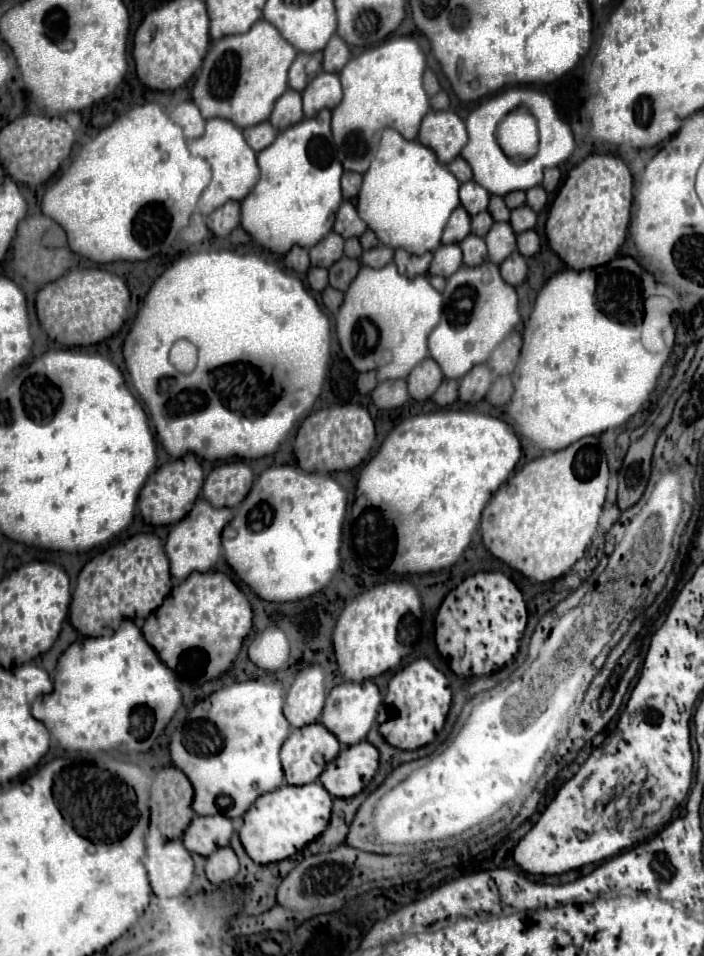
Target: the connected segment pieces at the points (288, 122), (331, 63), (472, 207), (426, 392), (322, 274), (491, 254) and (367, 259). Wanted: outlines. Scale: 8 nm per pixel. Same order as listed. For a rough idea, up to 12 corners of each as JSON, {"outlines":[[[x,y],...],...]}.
{"outlines":[[[288,88],[270,116],[276,130],[304,118],[300,92]],[[334,34],[324,48],[324,70],[340,72],[348,44]],[[474,180],[460,186],[460,204],[470,216],[488,208],[490,194]],[[426,358],[408,376],[414,400],[428,400],[442,382],[442,370]],[[310,268],[308,284],[312,290],[328,286],[326,268]],[[494,222],[484,242],[496,264],[516,250],[508,222]],[[374,246],[360,256],[366,266],[386,266],[394,258],[388,246]]]}

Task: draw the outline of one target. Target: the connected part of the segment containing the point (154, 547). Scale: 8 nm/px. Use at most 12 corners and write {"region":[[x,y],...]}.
{"region":[[136,534],[78,574],[70,622],[102,636],[172,588],[162,542]]}

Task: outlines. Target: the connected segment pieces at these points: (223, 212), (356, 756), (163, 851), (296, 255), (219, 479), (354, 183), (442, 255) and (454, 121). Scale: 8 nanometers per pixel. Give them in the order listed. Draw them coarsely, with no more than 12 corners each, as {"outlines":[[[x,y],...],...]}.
{"outlines":[[[226,202],[206,218],[216,236],[240,224],[240,202]],[[370,742],[344,748],[320,774],[338,798],[364,790],[378,770]],[[180,840],[146,852],[158,898],[180,896],[194,862]],[[294,246],[284,256],[286,268],[306,272],[308,248]],[[244,462],[216,466],[202,496],[216,508],[238,506],[252,488]],[[344,172],[342,196],[346,200],[360,192],[360,174]],[[458,244],[440,246],[430,276],[452,276],[462,264]],[[450,110],[428,112],[418,142],[450,164],[468,142]]]}

